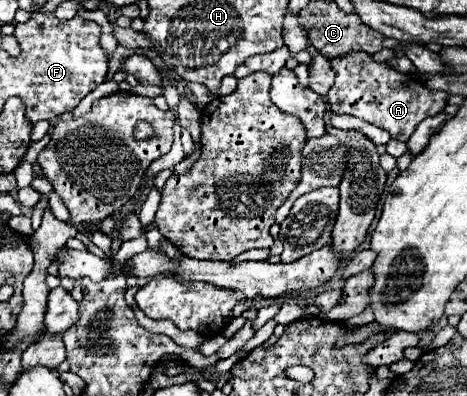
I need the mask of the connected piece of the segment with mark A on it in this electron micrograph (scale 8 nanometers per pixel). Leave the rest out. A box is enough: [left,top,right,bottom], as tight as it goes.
[326,51,448,141]

